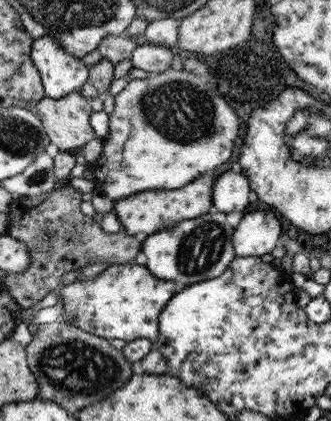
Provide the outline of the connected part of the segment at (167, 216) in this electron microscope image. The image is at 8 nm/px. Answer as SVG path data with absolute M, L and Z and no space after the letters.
M202 174L200 178L196 178L194 182L190 182L188 186L182 186L178 190L148 190L148 192L136 194L136 196L120 198L113 203L111 210L114 211L122 231L126 234L130 236L154 234L158 230L174 226L180 220L188 220L188 218L196 218L200 214L208 213L208 208L211 206L212 184L214 184L214 180L206 174Z

